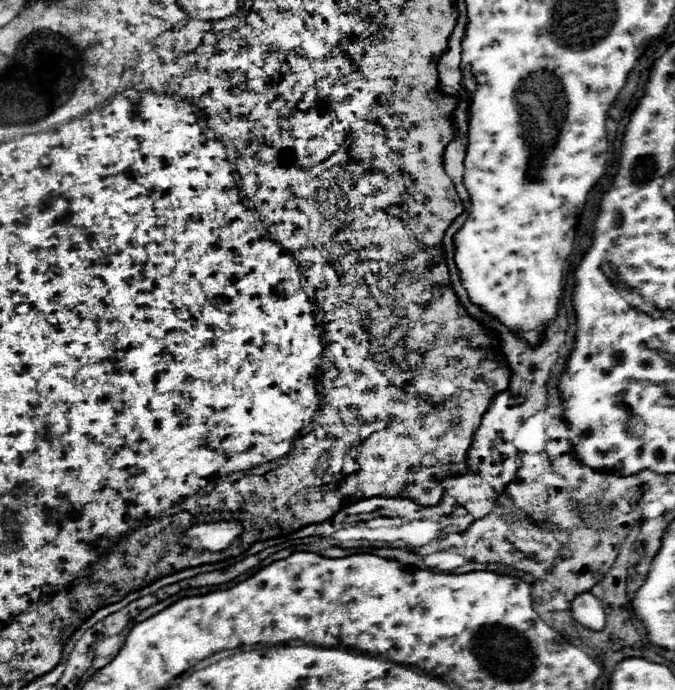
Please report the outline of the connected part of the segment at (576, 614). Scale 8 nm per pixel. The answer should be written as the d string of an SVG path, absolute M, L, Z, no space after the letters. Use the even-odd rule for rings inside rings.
M590 592L578 594L574 598L574 602L570 604L570 612L578 624L582 624L590 630L602 630L604 628L604 622L606 622L604 608L602 608L600 600L596 596L592 596Z

